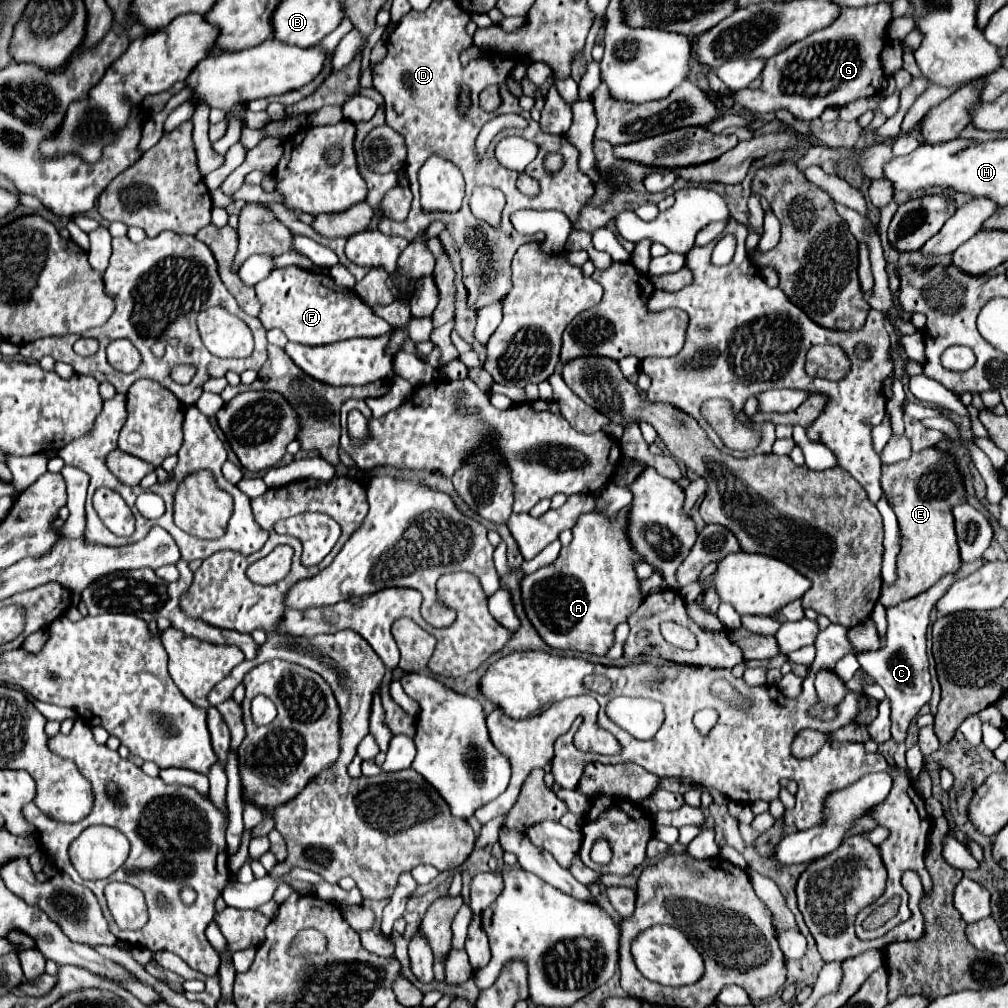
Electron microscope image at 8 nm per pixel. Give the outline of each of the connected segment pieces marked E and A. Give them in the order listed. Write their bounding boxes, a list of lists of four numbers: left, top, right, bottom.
[[880,447,964,609],[522,507,644,655]]

